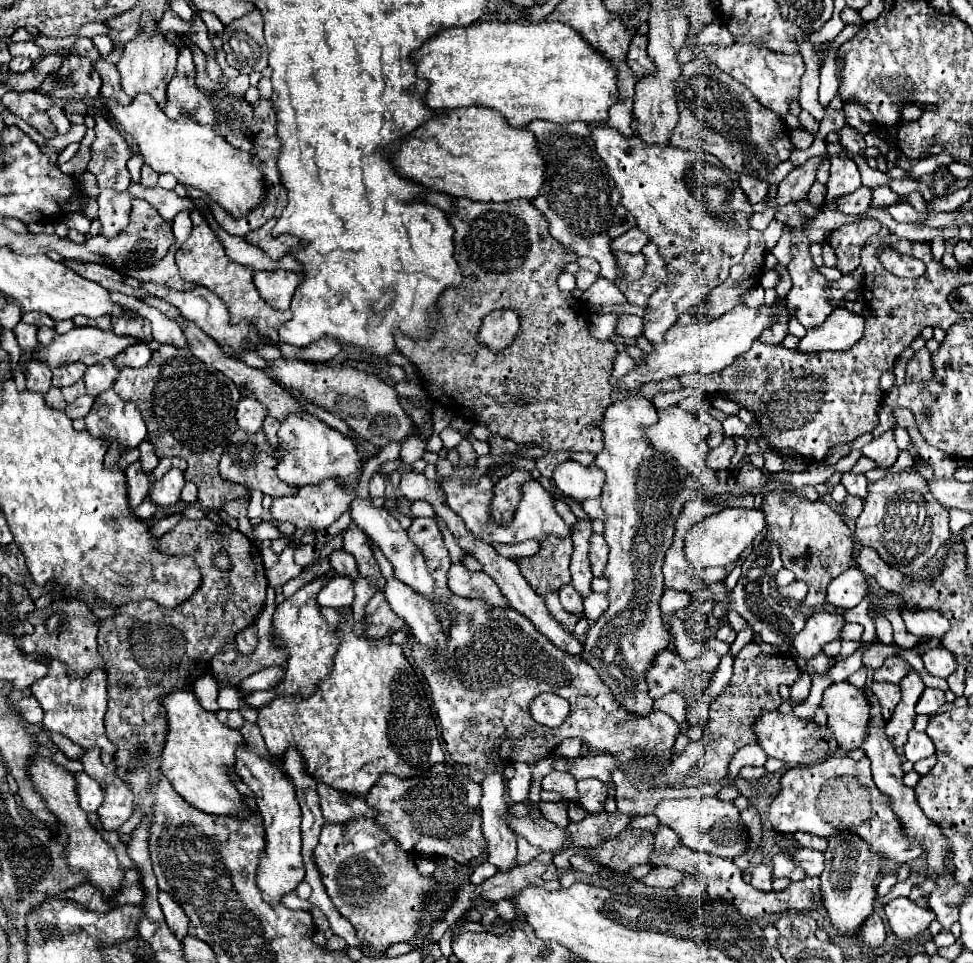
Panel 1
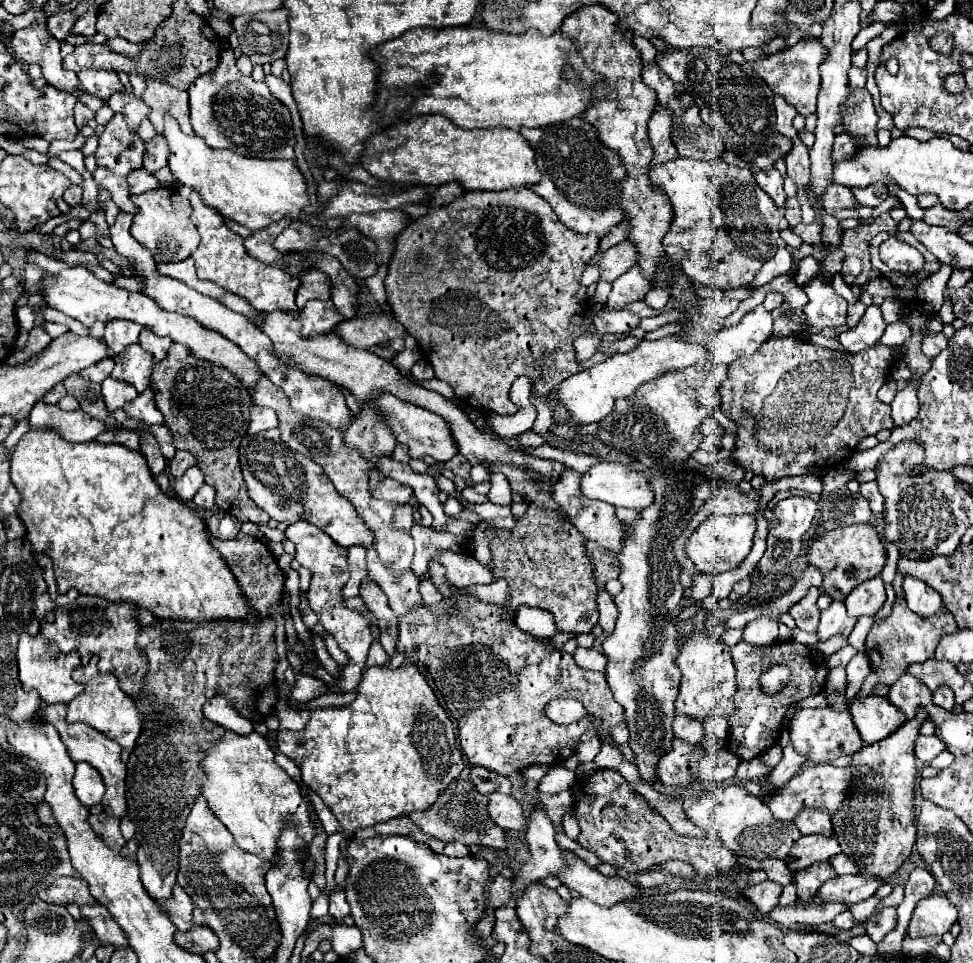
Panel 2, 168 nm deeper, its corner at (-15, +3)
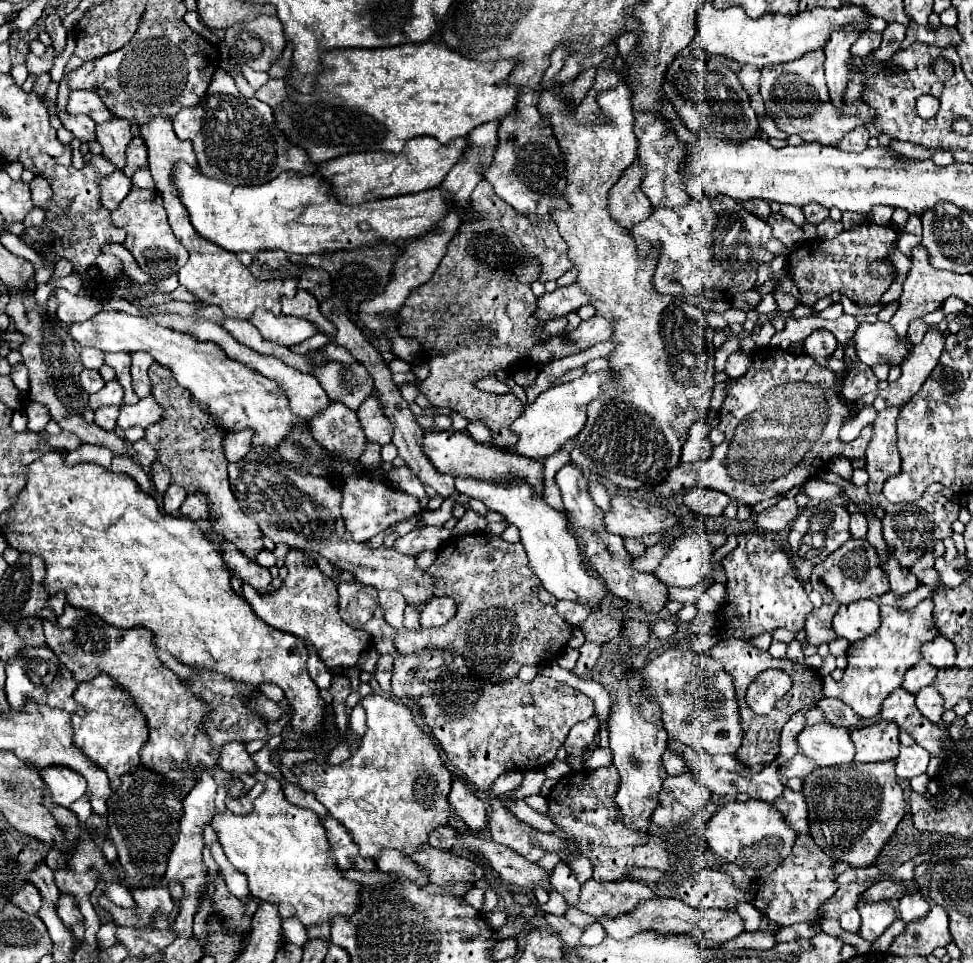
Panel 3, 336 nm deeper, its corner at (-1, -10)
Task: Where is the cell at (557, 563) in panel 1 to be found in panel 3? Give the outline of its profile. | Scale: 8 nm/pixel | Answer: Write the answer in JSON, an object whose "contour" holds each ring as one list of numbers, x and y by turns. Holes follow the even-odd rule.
{"contour":[[464,535,454,537,446,545,438,549,436,561,426,569,428,575,436,577,434,595,436,597,452,597,458,603,458,615,446,623,446,627,436,629,406,629,396,633,396,649,402,655,418,655,426,649,446,649,466,659,472,675,486,679,488,683,504,683,518,675,522,665,544,665,556,659,566,643,572,637,574,627,564,621,552,605,546,605,538,599,536,591,540,587,536,575,528,567,528,557,522,543,506,543,502,537,478,537]]}

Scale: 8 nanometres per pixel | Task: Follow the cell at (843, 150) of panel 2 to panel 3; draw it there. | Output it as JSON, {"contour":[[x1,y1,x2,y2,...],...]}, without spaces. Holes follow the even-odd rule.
{"contour":[[856,127,854,131,850,131,850,133,844,135,844,139,838,143,838,149,847,152,862,153,868,147,868,139,870,139,868,129,866,127]]}

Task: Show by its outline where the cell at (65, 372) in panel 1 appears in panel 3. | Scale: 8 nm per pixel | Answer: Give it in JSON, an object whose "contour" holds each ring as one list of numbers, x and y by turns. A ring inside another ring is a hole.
{"contour":[[84,369,80,375,80,383,82,383,82,389,88,393,96,393,104,387,104,379,94,369]]}

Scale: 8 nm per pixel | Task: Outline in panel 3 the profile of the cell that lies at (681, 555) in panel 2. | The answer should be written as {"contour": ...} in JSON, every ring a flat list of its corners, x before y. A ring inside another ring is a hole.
{"contour":[[654,545,654,547,648,547,640,557,632,557,632,565,636,571,644,571,644,573,652,573,660,559,664,557,664,549,666,545]]}

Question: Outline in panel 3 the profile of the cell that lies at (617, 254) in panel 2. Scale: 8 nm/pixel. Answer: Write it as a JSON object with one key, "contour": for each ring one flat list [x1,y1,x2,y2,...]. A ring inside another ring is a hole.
{"contour":[[572,283,570,287,562,287,562,289,556,289,554,293,542,295,538,299,538,309,534,311,534,317,546,323,550,319,568,315,586,303,588,299,586,295,582,295,582,289,576,283]]}

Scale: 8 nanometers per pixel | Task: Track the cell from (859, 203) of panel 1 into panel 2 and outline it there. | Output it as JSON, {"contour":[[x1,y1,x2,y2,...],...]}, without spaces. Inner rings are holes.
{"contour":[[832,184,826,190,826,194,824,194,824,208,832,216,838,210,846,210,846,208,850,208,850,210,855,209,856,204,857,200,854,194,852,194,852,190,842,186,842,184]]}

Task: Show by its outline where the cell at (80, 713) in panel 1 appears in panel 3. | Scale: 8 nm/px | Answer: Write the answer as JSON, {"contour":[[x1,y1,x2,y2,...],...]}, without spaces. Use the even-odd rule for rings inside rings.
{"contour":[[98,675,92,683,80,683,74,699,86,707,86,717,74,733,74,745,100,769,106,771,110,787,120,787,120,777,134,771,140,763,140,749,148,741,148,725,144,713,136,707,126,689,118,687,108,675]]}

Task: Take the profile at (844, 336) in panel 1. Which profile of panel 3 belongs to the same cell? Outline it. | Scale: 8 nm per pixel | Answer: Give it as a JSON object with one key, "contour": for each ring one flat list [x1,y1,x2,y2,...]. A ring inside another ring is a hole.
{"contour":[[860,323,854,339,858,359,868,367,878,363,902,365,908,357,908,341,898,339,890,323]]}

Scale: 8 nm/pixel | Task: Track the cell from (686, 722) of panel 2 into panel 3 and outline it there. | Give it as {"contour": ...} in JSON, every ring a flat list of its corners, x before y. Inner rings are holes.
{"contour":[[672,751,664,753,664,767,666,767,666,773,670,777,682,775,682,771,686,771,686,763,682,761,682,757,676,757]]}

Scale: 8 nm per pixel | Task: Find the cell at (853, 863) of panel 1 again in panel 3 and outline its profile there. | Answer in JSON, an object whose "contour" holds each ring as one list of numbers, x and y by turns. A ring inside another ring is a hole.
{"contour":[[848,763,848,765,834,765,834,767,818,767,810,775,804,777,802,789,806,803,808,803,808,825,810,835,830,855,834,861,844,861,854,867,874,865,874,859,892,837,894,829,906,815,906,801,900,785,896,783,894,763]]}

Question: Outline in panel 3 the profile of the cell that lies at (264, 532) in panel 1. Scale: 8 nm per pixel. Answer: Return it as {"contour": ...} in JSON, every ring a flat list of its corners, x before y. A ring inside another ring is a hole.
{"contour":[[290,549,286,555,288,577,284,579,282,587,272,593,258,593,252,585,246,583,244,599,252,605,254,613,268,625,310,641,310,645,316,647,316,653,326,663,326,667,354,667,360,659,360,653,370,645,372,637,362,629,352,629,340,619,338,591,334,581,324,577,318,565,304,565,304,559,306,555,302,551]]}

